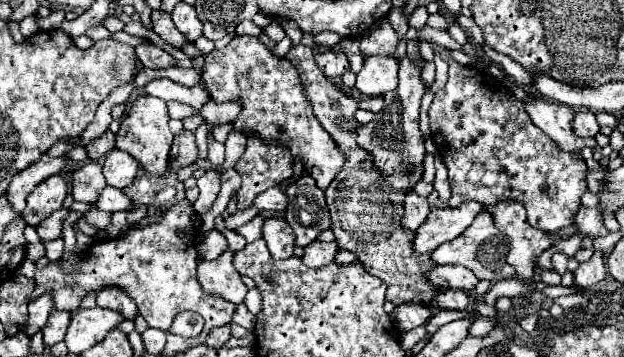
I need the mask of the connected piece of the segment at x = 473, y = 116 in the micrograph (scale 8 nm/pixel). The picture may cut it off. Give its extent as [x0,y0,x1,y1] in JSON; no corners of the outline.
[429,45,587,231]

